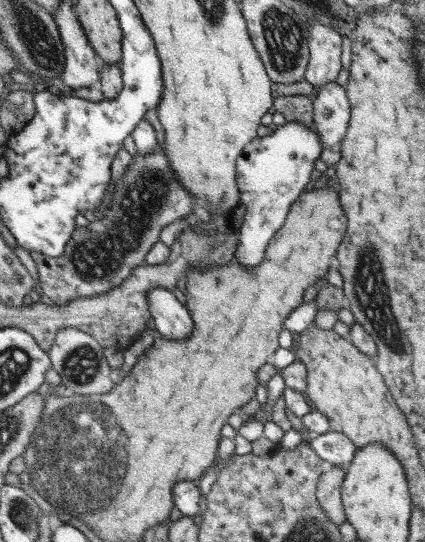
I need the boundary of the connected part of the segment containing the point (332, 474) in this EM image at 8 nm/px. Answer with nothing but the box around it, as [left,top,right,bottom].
[317,465,347,526]

